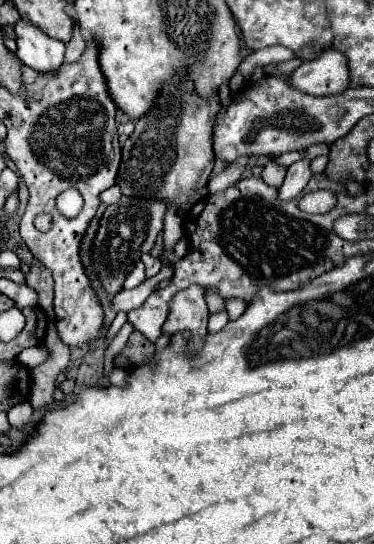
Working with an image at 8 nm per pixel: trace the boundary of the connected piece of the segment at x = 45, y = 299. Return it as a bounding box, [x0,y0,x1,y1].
[27,260,53,316]

